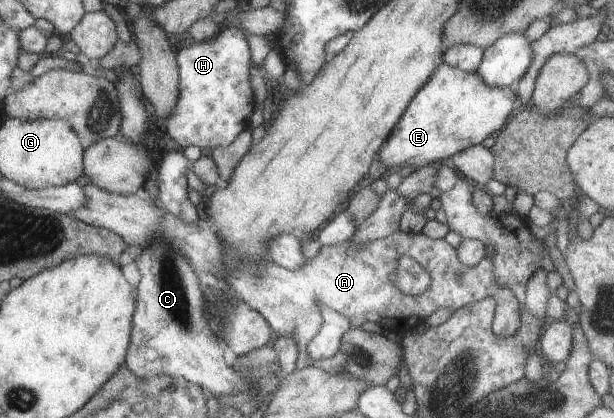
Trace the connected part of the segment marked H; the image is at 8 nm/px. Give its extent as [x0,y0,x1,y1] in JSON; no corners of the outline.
[164,26,255,150]

